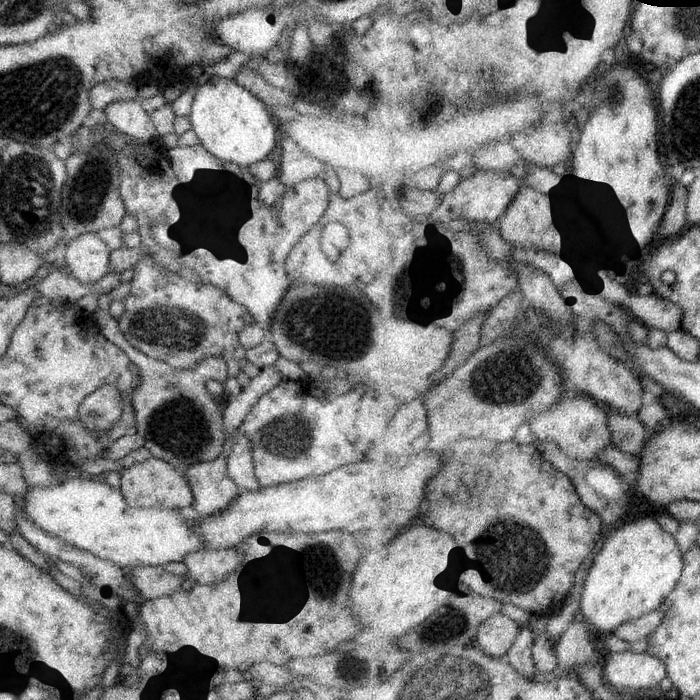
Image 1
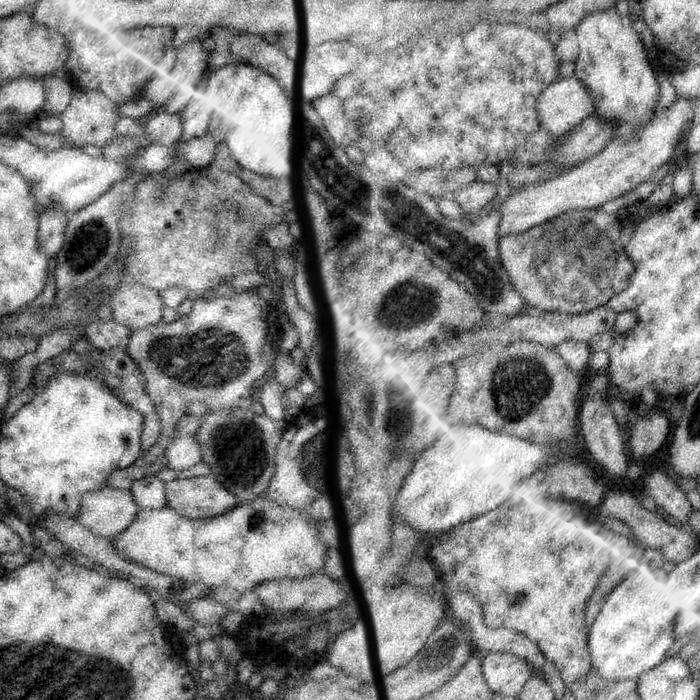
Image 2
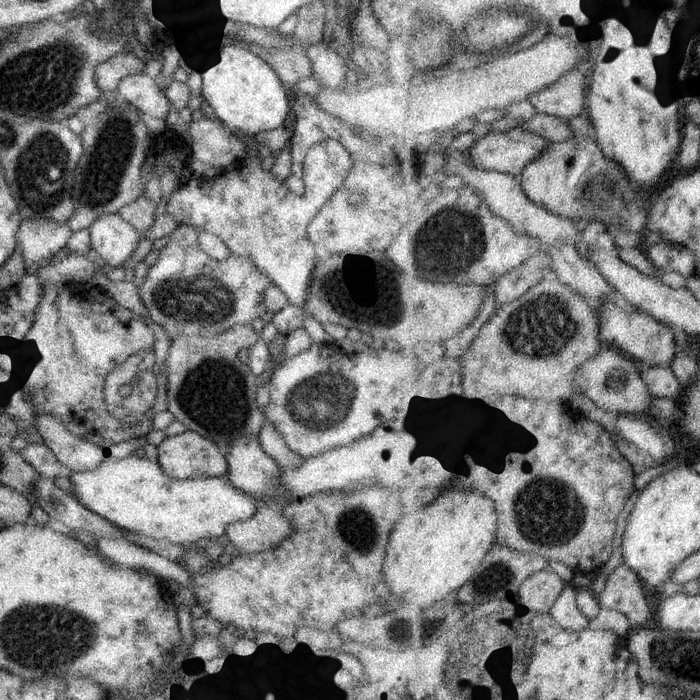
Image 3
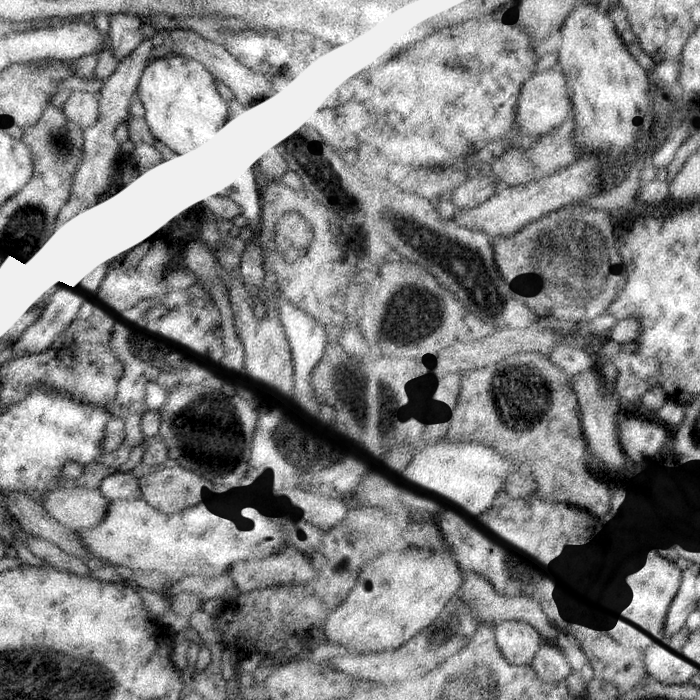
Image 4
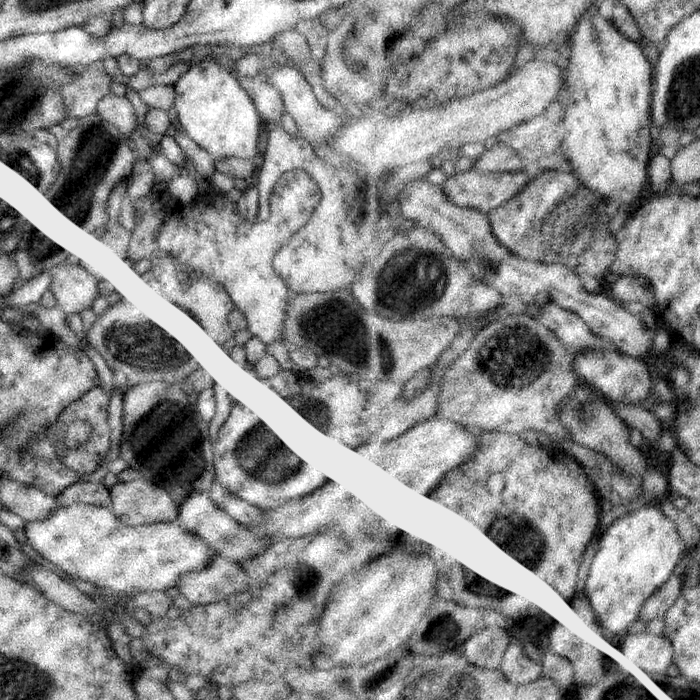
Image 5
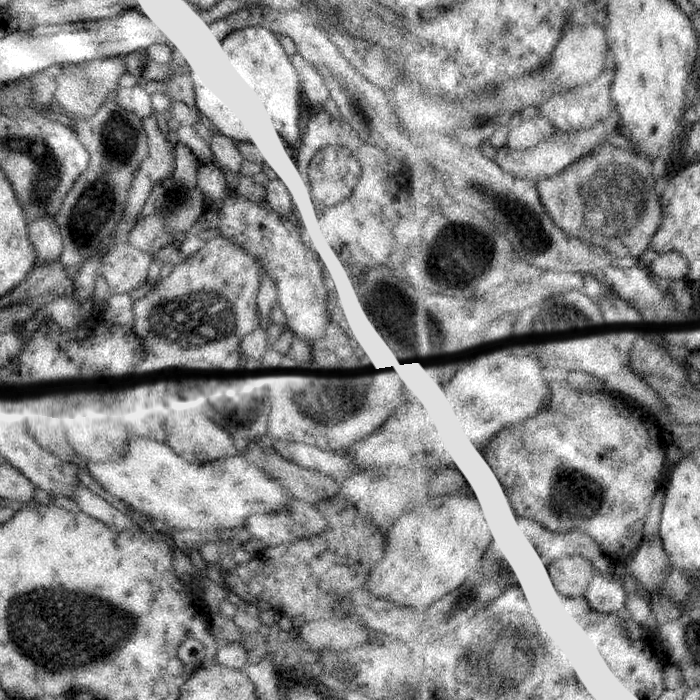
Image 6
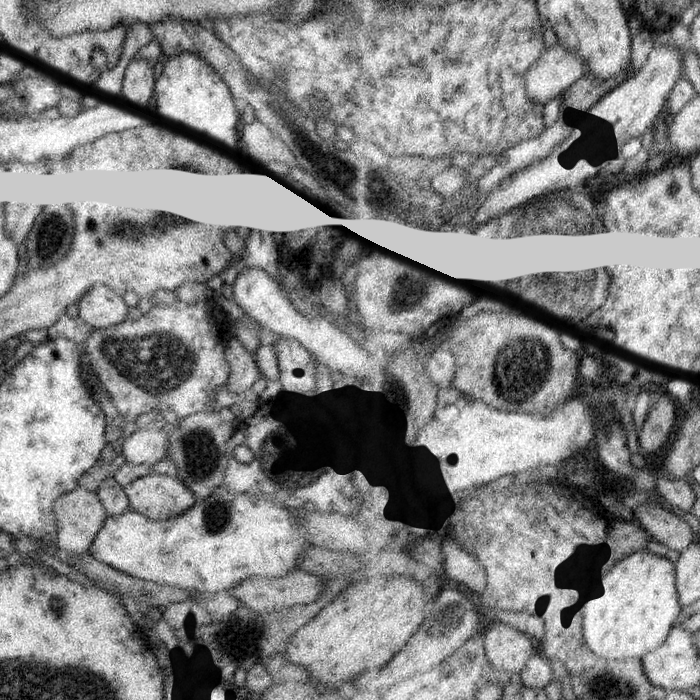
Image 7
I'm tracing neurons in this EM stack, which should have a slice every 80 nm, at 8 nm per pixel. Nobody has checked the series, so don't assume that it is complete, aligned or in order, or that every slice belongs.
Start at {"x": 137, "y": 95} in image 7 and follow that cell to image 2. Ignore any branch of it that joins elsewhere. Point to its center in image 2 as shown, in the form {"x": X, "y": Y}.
{"x": 192, "y": 58}

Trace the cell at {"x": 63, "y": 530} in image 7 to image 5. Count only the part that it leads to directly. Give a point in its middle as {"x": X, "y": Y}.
{"x": 30, "y": 505}

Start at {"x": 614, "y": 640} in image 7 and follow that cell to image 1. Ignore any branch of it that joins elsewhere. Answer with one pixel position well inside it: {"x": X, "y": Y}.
{"x": 640, "y": 565}

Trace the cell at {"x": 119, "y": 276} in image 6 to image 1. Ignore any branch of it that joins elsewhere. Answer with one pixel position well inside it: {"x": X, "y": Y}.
{"x": 87, "y": 259}

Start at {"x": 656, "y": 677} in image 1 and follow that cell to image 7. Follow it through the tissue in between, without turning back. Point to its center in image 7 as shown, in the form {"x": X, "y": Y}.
{"x": 678, "y": 665}

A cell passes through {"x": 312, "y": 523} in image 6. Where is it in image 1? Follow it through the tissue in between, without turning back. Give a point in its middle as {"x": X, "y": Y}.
{"x": 206, "y": 567}

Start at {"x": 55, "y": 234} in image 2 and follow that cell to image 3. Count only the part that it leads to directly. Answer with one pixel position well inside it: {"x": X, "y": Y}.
{"x": 38, "y": 240}

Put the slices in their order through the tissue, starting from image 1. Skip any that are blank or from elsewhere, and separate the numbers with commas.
1, 3, 5, 6, 4, 2, 7

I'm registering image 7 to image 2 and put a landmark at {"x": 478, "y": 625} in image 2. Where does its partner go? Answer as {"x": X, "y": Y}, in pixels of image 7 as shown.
{"x": 477, "y": 598}

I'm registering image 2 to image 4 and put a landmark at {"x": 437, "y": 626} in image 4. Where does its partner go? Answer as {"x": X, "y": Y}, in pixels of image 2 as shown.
{"x": 421, "y": 657}

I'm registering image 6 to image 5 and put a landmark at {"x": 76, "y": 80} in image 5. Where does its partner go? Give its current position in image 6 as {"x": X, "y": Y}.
{"x": 91, "y": 72}

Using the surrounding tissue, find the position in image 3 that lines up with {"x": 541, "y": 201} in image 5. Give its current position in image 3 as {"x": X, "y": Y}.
{"x": 574, "y": 164}

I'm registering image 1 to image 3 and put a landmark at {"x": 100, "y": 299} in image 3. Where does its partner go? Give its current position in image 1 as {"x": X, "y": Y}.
{"x": 76, "y": 322}

